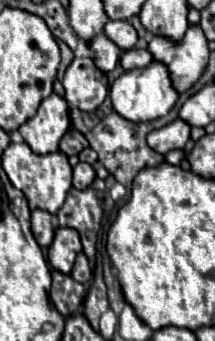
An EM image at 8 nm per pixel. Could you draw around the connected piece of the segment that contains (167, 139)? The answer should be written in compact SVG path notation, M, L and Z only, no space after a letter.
M175 119L173 123L151 131L151 135L147 135L147 143L157 153L165 155L171 149L185 147L185 143L189 141L189 133L191 133L191 127L183 119Z

